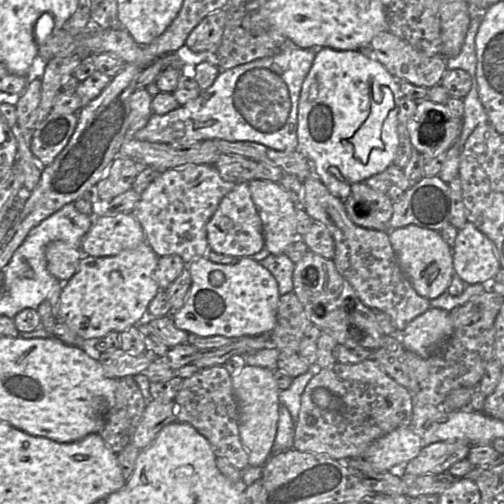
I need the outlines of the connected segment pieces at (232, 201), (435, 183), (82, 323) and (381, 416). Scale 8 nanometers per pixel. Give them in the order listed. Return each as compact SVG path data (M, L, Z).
M249 182L238 183L221 200L207 223L207 240L210 249L234 257L252 256L264 248L263 224L252 200Z
M424 176L404 193L402 199L393 203L393 215L389 231L416 225L440 232L450 223L451 191L437 176Z
M146 241L134 249L124 250L115 256L93 257L82 255L77 272L69 281L63 282L57 323L65 323L86 341L94 341L110 332L121 333L129 327L137 325L147 317L148 305L160 291L160 287L154 278L158 259L159 256Z
M373 358L356 364L337 362L312 377L301 396L293 448L332 459L364 458L369 446L391 431L410 427L410 392L384 372Z

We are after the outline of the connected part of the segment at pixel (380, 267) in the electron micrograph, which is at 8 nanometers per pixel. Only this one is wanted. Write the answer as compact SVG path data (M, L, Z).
M316 176L303 182L305 191L303 209L315 221L323 223L335 242L333 262L338 272L353 287L357 296L367 307L378 309L391 317L396 332L403 332L416 317L431 308L431 301L420 296L402 271L390 242L389 233L362 228L349 218L344 200L330 193Z

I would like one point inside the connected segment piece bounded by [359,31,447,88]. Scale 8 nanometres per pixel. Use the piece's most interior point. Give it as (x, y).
(404, 62)

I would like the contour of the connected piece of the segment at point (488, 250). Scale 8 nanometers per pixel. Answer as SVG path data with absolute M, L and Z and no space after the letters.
M473 223L458 231L452 248L454 273L466 284L490 284L501 269L495 245Z

